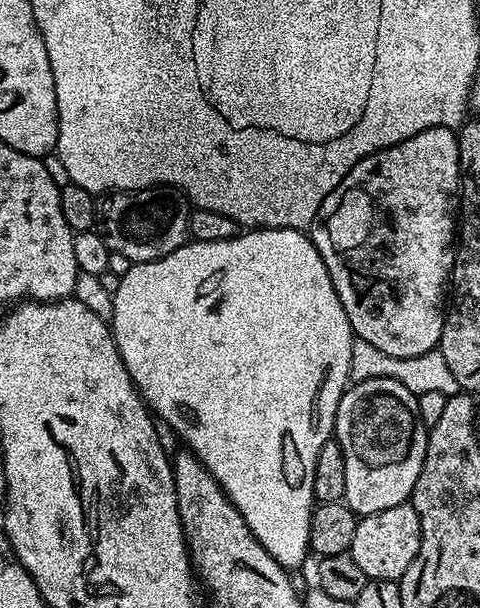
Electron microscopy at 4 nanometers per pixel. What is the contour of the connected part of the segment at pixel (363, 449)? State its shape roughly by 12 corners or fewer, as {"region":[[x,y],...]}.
{"region":[[389,378],[352,382],[334,438],[356,515],[405,505],[429,427]]}

